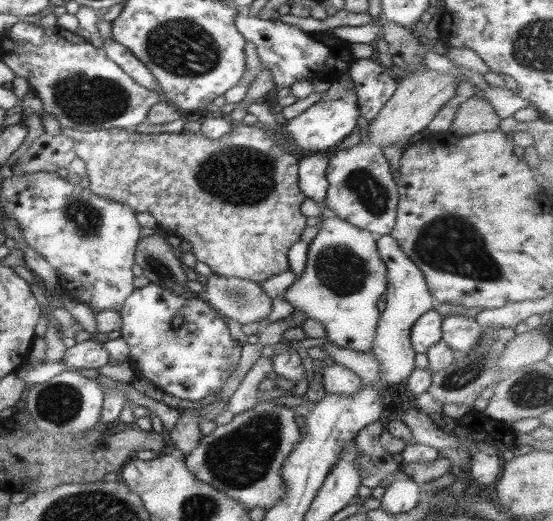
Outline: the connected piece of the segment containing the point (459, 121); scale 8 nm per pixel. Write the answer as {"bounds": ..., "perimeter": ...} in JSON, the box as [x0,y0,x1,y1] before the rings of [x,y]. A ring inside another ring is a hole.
{"bounds":[448,97,499,138],"perimeter":[[[471,97],[458,105],[448,133],[461,138],[481,131],[494,131],[499,128],[499,120],[485,99]]]}

